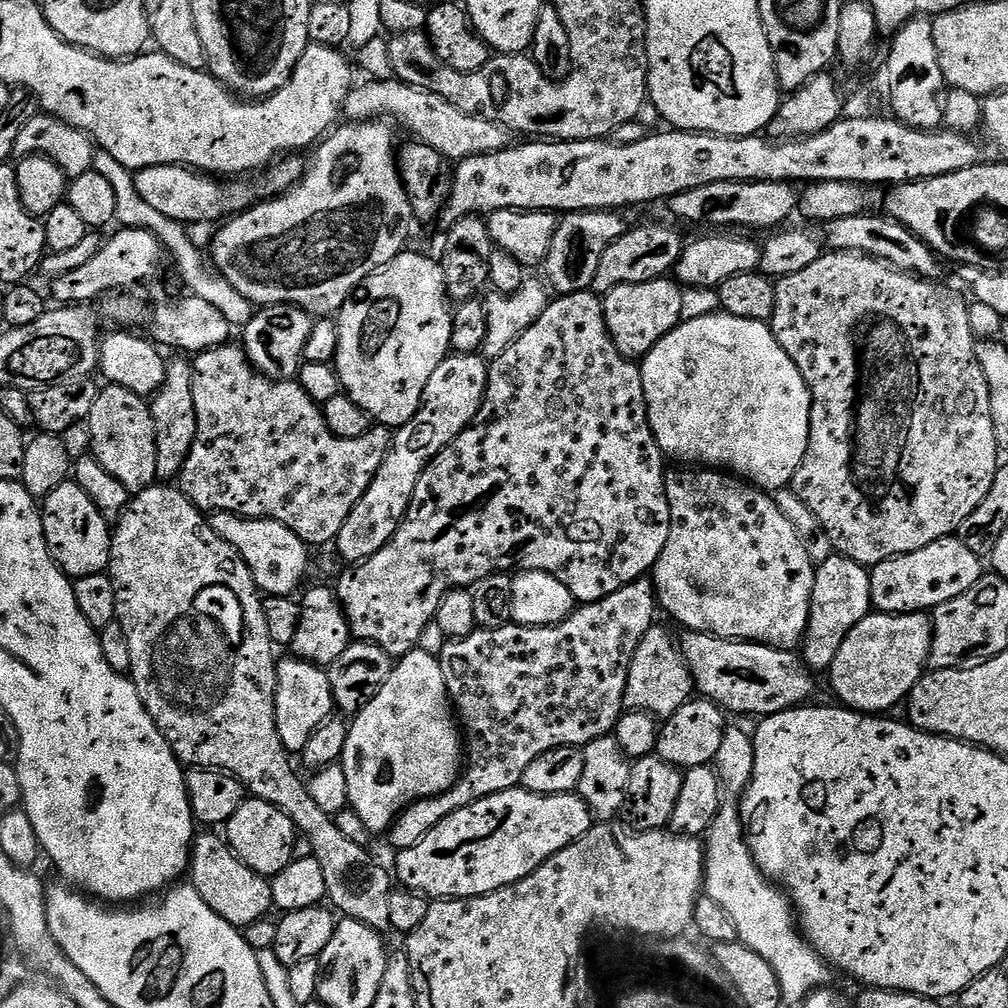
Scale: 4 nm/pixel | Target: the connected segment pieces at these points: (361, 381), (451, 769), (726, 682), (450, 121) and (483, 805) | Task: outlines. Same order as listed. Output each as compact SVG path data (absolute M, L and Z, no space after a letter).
M404 250L390 263L367 276L338 313L338 354L334 367L343 395L358 402L373 421L392 430L414 418L420 409L426 382L430 382L430 374L438 370L452 347L454 312L450 307L441 261L410 251Z
M419 650L399 657L398 663L393 667L390 678L386 678L386 682L382 686L380 693L361 712L356 713L354 719L351 721L342 763L344 765L344 773L346 774L346 790L348 791L349 805L357 812L362 822L367 824L367 828L372 834L378 834L378 832L380 834L387 833L388 829L392 827L392 823L396 821L397 816L415 800L421 800L427 796L437 796L455 786L462 771L462 732L458 727L458 720L454 715L452 702L448 698L446 682L442 678L442 666L437 657Z
M685 631L678 643L692 671L695 691L719 704L725 713L763 718L809 703L815 690L813 669L795 651L753 644L751 640L724 640L709 632Z
M395 78L369 79L366 83L368 84L357 83L344 104L343 115L348 116L349 121L363 122L381 118L401 120L416 135L413 137L419 143L438 150L438 154L442 154L448 162L459 162L471 156L494 154L509 147L509 133L494 121L488 121L483 116L466 114L458 110L458 106L450 106L446 98L430 90L404 84Z
M517 786L482 798L450 814L450 818L442 818L442 822L438 822L438 826L434 826L434 830L430 830L430 834L426 834L426 838L418 842L418 846L410 846L406 850L395 853L394 876L411 892L421 892L426 897L438 900L461 900L471 896L485 896L534 874L534 870L538 870L542 862L546 862L566 846L578 842L582 834L592 829L593 823L591 809L578 794L567 792L543 796Z

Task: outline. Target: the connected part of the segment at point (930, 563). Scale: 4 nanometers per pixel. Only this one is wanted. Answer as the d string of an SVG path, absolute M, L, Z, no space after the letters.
M955 538L930 542L930 546L922 546L922 550L873 564L870 568L872 607L878 612L889 612L891 616L898 616L901 612L931 613L942 606L942 602L950 602L950 598L966 594L970 586L977 584L982 578L980 564L981 557Z

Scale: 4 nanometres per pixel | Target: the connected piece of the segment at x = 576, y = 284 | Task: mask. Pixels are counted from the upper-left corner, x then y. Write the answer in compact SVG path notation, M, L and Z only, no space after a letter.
M616 210L603 212L569 212L559 217L554 230L554 242L550 242L548 256L542 265L542 272L548 275L546 284L553 293L569 296L571 292L586 292L591 289L594 274L598 274L598 262L602 254L618 238L628 231L629 221L623 220Z

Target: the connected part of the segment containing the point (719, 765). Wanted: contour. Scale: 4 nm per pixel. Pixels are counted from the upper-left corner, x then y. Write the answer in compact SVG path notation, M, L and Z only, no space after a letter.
M730 726L724 731L722 747L718 750L714 761L716 772L720 775L720 782L724 791L724 799L721 799L720 809L714 818L714 822L709 826L706 833L706 867L704 869L704 889L706 895L714 898L730 918L734 918L736 935L739 943L745 944L750 950L762 954L766 962L774 969L774 974L778 974L781 988L791 990L791 988L806 988L805 990L827 989L828 972L830 965L827 960L823 960L804 939L801 929L798 927L798 917L785 893L771 880L767 880L760 872L759 866L752 857L752 851L748 845L748 837L744 831L744 820L740 816L740 797L744 795L744 789L752 780L754 774L754 746L753 737L748 736L742 729Z

